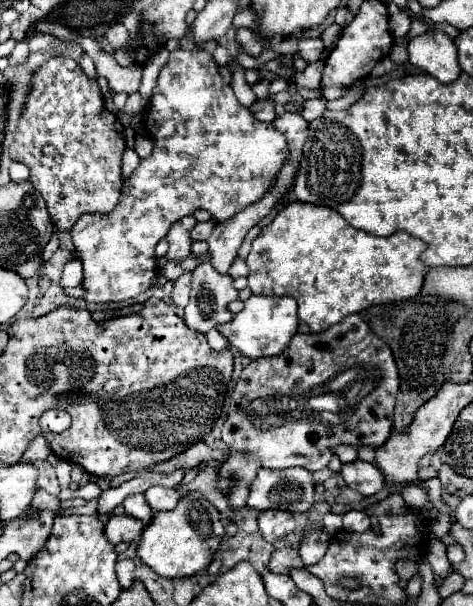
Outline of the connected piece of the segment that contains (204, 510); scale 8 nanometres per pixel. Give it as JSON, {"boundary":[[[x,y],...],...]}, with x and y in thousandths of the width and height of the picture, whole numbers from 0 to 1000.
{"boundary":[[[402,810],[376,827],[376,833],[364,843],[330,843],[321,850],[317,863],[300,876],[288,916],[338,952],[385,955],[444,932],[452,913],[461,909],[469,883],[474,883],[469,850],[423,810]]]}

